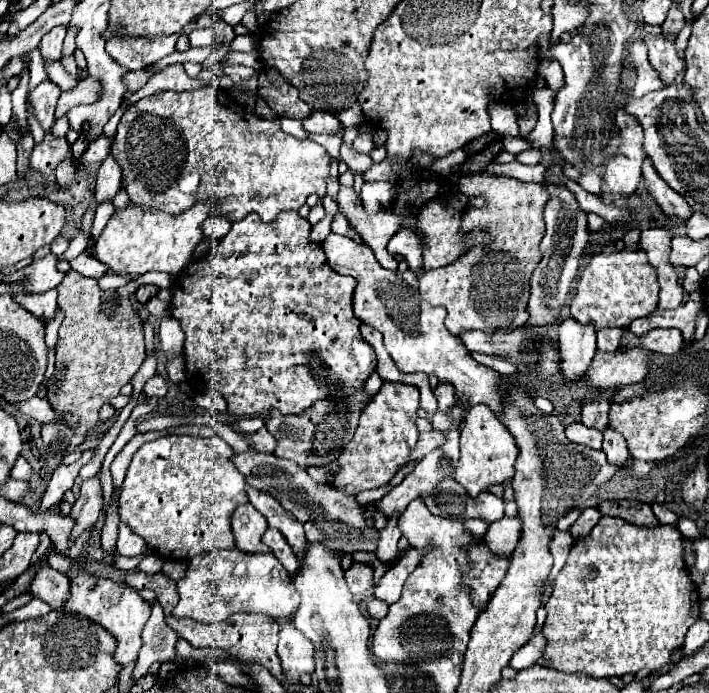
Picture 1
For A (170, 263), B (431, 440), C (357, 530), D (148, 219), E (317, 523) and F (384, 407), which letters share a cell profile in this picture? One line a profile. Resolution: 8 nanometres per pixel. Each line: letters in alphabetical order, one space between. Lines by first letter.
A D
B
C E
F

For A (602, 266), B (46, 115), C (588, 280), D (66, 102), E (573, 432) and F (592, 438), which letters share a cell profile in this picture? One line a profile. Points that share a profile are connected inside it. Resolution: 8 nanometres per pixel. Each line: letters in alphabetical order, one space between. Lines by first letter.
A C
B
D
E F

